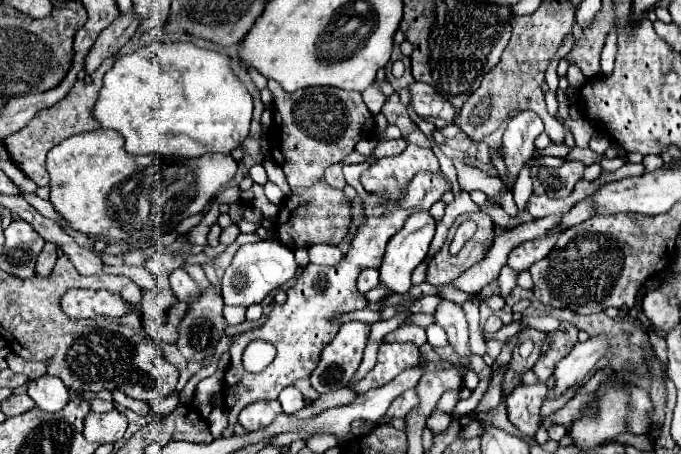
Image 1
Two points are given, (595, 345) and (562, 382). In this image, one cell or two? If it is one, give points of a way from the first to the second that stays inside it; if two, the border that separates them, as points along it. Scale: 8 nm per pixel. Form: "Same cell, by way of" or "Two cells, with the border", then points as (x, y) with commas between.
Same cell, by way of (580, 362)

